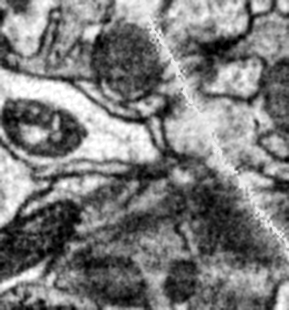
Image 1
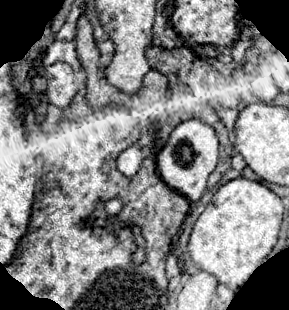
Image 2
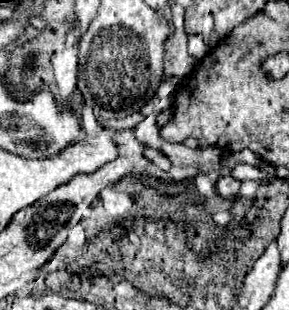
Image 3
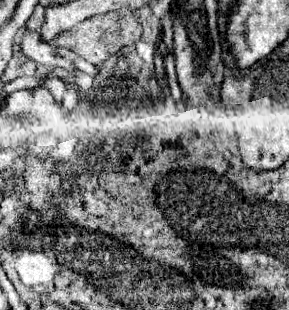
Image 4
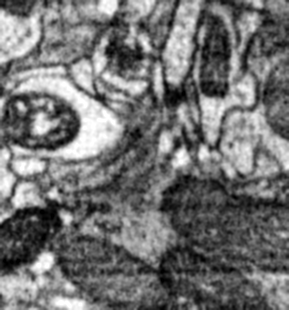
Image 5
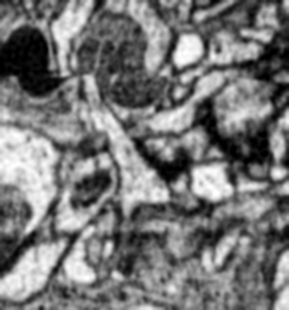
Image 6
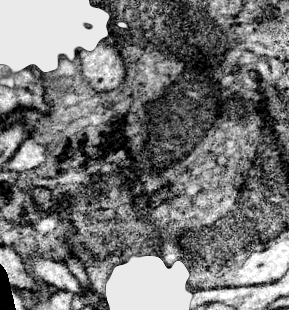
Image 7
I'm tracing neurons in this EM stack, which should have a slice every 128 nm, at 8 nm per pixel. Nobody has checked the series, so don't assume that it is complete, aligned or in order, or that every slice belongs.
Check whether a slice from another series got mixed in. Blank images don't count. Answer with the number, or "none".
2

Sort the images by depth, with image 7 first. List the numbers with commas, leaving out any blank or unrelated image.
7, 4, 5, 1, 3, 6

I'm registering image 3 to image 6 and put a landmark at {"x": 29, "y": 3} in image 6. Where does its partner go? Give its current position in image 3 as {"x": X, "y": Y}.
{"x": 33, "y": 14}

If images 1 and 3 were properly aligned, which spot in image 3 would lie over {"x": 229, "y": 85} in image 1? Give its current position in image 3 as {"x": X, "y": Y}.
{"x": 240, "y": 80}

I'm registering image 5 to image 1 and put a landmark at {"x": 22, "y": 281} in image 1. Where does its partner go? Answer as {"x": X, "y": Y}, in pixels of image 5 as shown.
{"x": 18, "y": 275}

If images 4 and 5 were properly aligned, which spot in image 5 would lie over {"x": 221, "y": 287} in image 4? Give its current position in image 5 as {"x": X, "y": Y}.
{"x": 206, "y": 290}

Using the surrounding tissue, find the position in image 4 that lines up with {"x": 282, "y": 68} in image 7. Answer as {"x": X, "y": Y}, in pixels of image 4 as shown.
{"x": 199, "y": 309}

